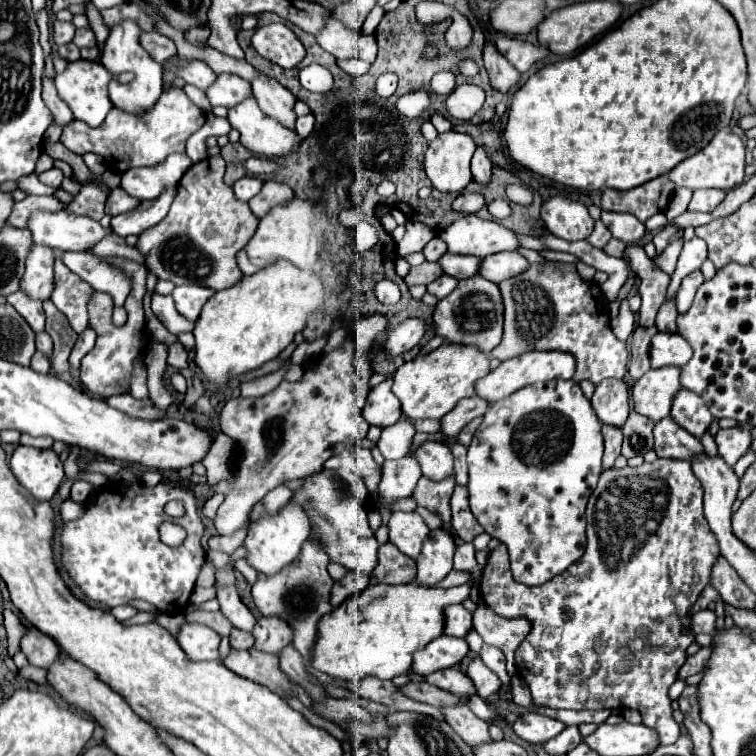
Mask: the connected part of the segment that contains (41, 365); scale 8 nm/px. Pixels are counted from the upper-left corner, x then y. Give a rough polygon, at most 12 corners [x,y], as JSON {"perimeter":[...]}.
{"perimeter":[[41,352],[33,354],[31,370],[45,374],[49,362]]}

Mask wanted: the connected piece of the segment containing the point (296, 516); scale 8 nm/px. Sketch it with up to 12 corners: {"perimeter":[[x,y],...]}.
{"perimeter":[[303,508],[251,524],[247,564],[271,576],[299,556],[309,536]]}

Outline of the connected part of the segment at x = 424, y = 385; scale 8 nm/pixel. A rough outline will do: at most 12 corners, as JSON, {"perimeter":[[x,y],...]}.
{"perimeter":[[441,344],[399,366],[411,420],[441,420],[489,374],[475,346]]}

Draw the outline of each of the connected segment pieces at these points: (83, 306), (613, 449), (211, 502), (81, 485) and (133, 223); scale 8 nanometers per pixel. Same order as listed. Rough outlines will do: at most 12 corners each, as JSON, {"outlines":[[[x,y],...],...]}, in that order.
{"outlines":[[[55,254],[53,304],[79,334],[89,326],[91,286]],[[603,426],[603,470],[613,468],[621,454],[623,434],[619,428]],[[215,494],[205,502],[203,516],[215,518],[225,494]],[[77,480],[71,486],[71,500],[87,504],[91,500],[93,486]],[[176,188],[113,216],[111,230],[123,238],[141,234],[167,216]]]}

